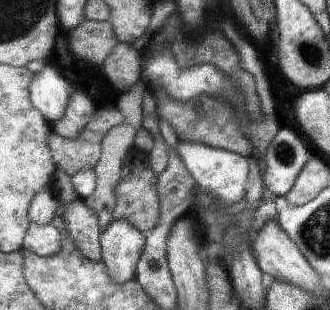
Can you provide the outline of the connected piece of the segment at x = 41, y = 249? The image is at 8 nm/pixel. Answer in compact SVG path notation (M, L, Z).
M32 223L26 236L25 249L41 257L58 255L64 247L65 233L63 229L51 224Z

